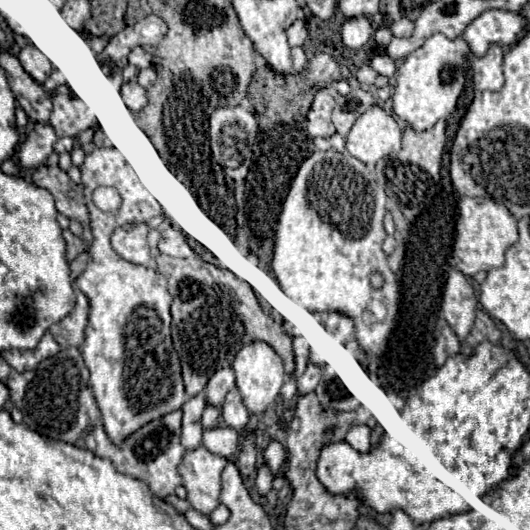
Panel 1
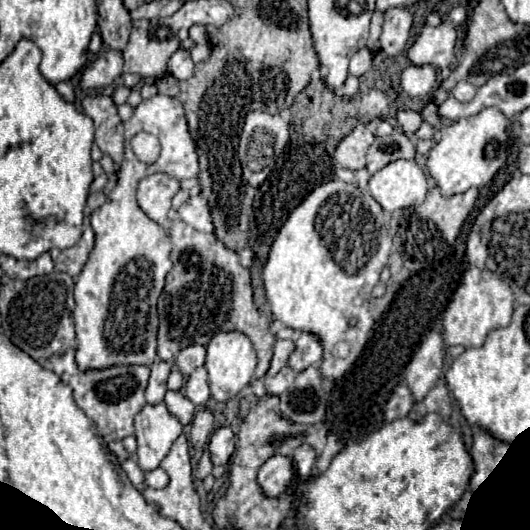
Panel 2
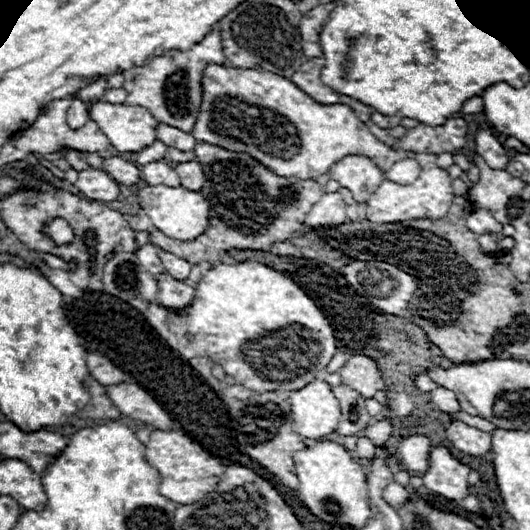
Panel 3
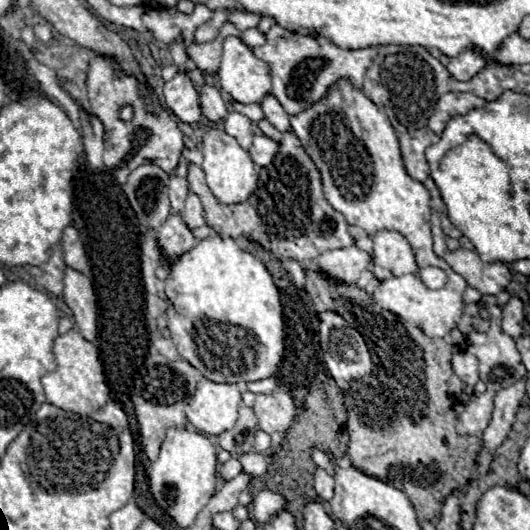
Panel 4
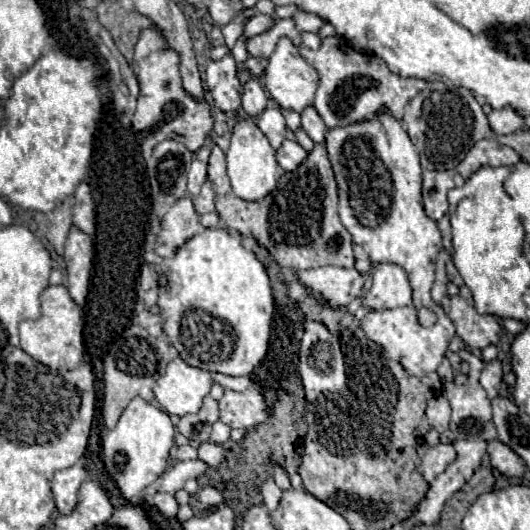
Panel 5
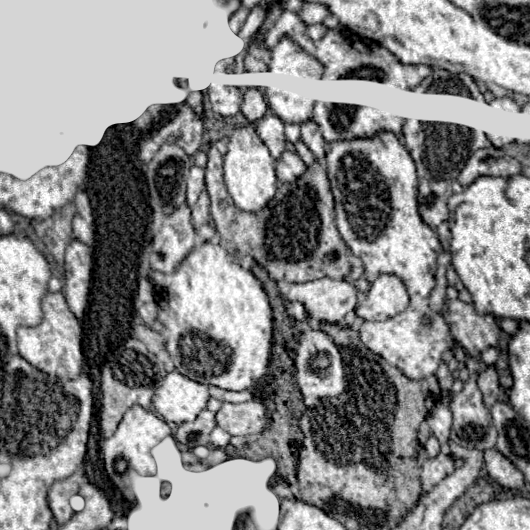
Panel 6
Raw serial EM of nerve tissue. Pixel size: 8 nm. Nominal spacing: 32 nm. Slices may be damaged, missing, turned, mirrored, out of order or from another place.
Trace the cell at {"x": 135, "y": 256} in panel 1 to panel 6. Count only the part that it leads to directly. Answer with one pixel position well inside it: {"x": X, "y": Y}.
{"x": 387, "y": 298}

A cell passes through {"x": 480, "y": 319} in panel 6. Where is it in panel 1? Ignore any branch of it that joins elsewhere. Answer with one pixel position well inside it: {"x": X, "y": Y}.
{"x": 69, "y": 201}

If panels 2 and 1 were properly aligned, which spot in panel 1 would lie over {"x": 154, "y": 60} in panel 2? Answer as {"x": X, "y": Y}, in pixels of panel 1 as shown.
{"x": 83, "y": 116}

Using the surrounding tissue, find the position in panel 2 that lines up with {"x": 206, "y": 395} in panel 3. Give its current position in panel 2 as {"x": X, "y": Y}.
{"x": 405, "y": 297}

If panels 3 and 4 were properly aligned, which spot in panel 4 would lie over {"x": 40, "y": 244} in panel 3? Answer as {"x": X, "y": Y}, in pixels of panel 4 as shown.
{"x": 101, "y": 109}

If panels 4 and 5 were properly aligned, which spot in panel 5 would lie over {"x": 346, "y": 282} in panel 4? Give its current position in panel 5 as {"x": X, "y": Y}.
{"x": 340, "y": 301}

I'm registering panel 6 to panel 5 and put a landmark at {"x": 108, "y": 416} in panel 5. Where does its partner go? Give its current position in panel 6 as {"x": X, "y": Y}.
{"x": 107, "y": 424}

